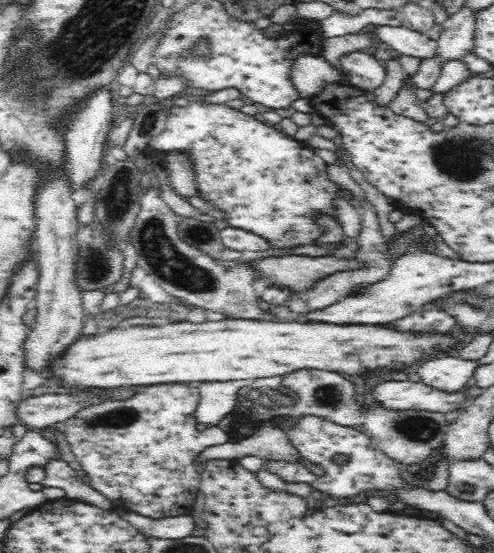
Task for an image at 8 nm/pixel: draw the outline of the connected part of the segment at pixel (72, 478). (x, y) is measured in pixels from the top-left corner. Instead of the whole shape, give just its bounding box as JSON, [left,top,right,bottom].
[41,459,116,511]

